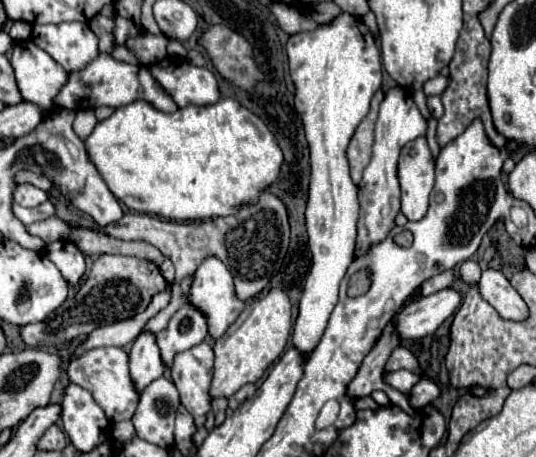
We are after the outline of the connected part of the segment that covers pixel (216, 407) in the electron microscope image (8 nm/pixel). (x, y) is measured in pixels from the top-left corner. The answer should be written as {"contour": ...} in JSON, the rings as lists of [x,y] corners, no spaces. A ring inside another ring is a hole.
{"contour":[[[217,398],[211,402],[211,410],[215,414],[215,426],[221,426],[225,420],[225,410],[227,410],[227,398]]]}

